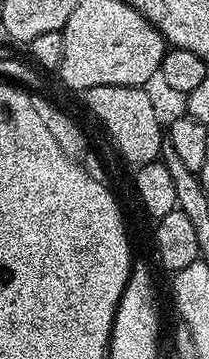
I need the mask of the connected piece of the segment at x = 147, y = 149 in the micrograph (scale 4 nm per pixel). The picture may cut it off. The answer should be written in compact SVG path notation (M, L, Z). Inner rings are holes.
M100 86L84 91L83 98L89 110L101 121L103 129L109 133L113 146L134 167L158 161L163 122L157 119L157 106L148 94L148 89L140 86Z

